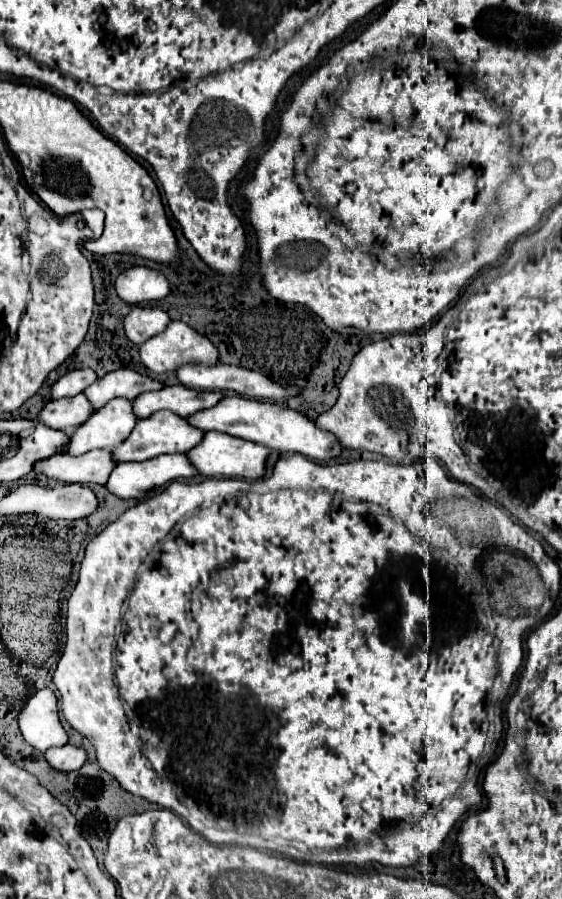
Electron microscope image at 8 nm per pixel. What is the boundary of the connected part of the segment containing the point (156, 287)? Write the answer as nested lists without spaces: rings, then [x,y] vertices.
[[[131,267],[123,271],[115,281],[117,295],[125,303],[143,303],[157,301],[169,295],[169,281],[163,273],[149,267]]]

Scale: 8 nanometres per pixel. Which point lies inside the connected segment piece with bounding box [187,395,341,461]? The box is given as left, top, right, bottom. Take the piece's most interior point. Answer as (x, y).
(276, 427)

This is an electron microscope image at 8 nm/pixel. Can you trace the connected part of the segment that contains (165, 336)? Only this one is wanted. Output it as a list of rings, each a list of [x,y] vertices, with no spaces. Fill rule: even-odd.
[[[171,321],[163,333],[147,339],[141,347],[139,347],[139,353],[141,353],[141,361],[145,363],[145,367],[153,373],[167,373],[167,371],[175,371],[179,365],[183,363],[215,363],[217,361],[217,349],[215,345],[199,335],[195,329],[191,329],[187,323],[183,321]]]

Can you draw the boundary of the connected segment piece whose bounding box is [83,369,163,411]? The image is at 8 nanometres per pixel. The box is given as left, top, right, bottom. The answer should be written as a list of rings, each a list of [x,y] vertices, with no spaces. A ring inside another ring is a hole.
[[[117,369],[117,371],[107,373],[105,377],[97,379],[93,385],[89,385],[83,391],[83,395],[91,401],[93,411],[97,411],[115,397],[133,401],[137,395],[141,395],[145,391],[157,391],[161,387],[163,385],[159,381],[155,381],[147,375],[141,375],[133,369]]]

